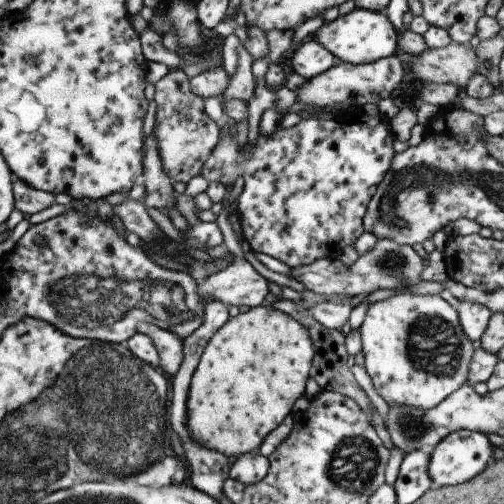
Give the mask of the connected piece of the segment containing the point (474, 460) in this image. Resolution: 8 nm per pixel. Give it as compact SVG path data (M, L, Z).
M455 431L444 436L434 447L428 462L428 475L432 483L454 485L477 476L489 463L493 462L492 444L483 433L475 431Z

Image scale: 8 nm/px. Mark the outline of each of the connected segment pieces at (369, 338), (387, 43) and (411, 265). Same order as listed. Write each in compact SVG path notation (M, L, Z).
M404 293L371 303L359 327L361 352L375 392L389 406L391 403L428 410L439 404L448 394L466 384L470 358L474 353L471 341L462 332L458 314L438 295Z
M358 9L338 15L334 20L322 23L313 33L317 41L329 54L339 58L341 62L362 65L398 54L396 48L396 30L387 20L385 13Z
M381 239L375 243L375 247L368 253L360 254L351 265L346 268L338 258L320 258L311 264L289 268L291 278L301 282L306 290L311 290L319 296L331 296L331 294L357 294L370 293L378 288L396 288L407 284L418 283L419 273L423 268L422 259L409 245L400 245L389 239Z

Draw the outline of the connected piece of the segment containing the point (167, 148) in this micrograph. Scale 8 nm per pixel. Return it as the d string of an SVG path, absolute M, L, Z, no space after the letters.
M180 67L170 72L167 71L167 74L154 83L153 100L156 106L153 127L154 140L158 146L158 156L163 170L173 183L186 184L193 176L199 175L203 163L218 142L219 124L215 124L209 116L205 115L202 109L204 100L191 92L187 77Z

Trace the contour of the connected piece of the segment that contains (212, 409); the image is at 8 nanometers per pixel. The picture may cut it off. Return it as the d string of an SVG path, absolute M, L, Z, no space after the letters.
M257 305L229 317L207 341L190 378L184 414L190 440L226 458L257 452L263 438L279 426L287 414L292 414L295 400L303 396L312 356L308 332L280 310Z

